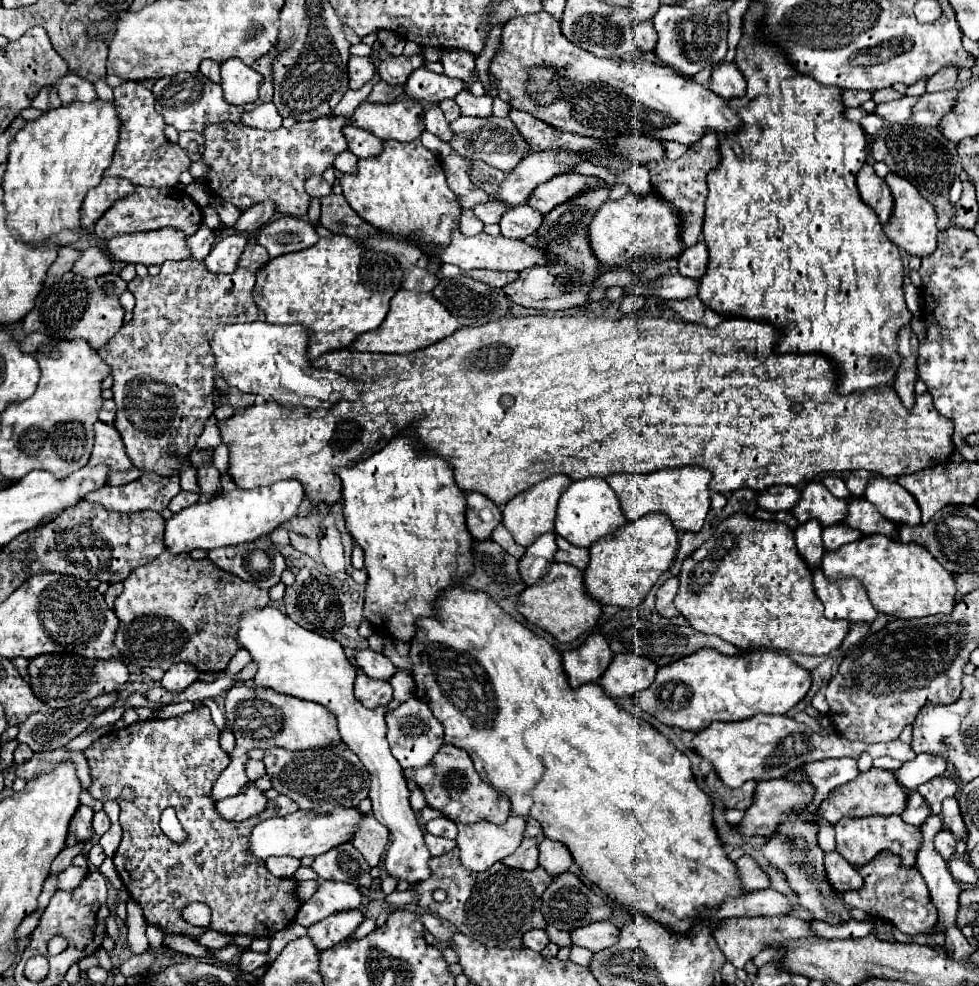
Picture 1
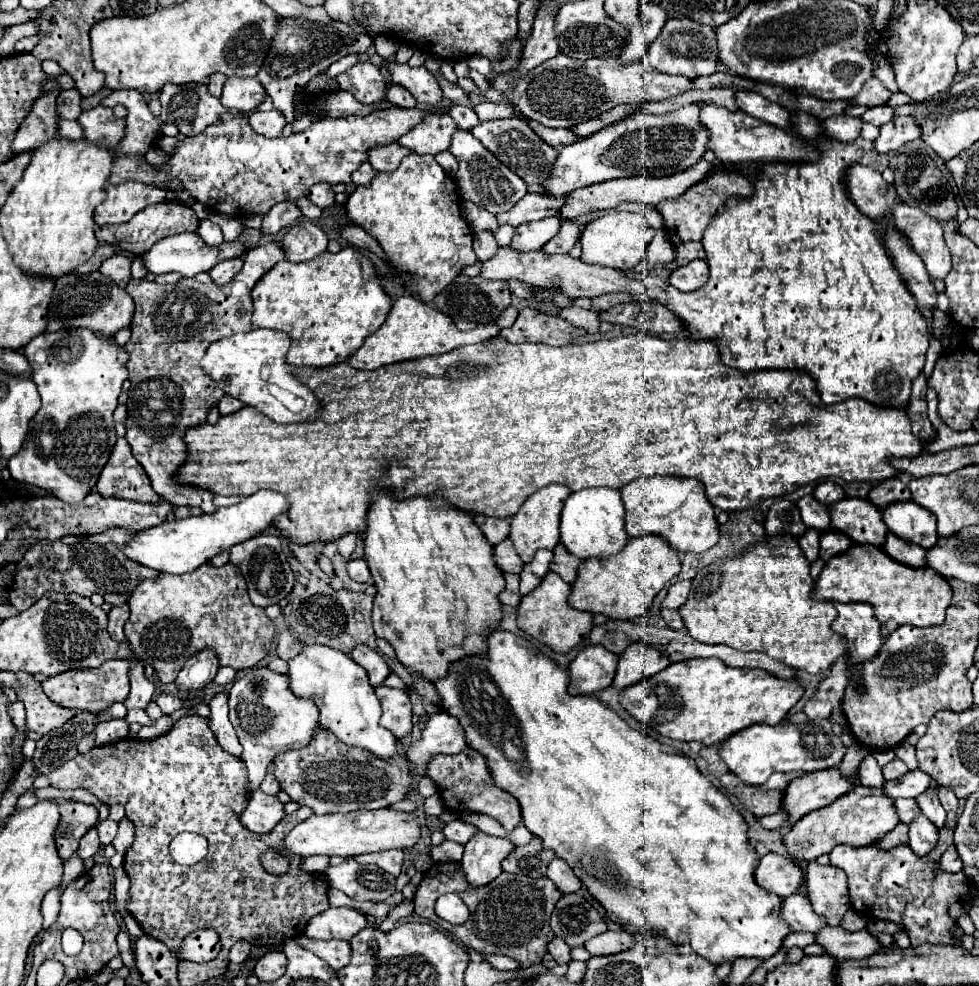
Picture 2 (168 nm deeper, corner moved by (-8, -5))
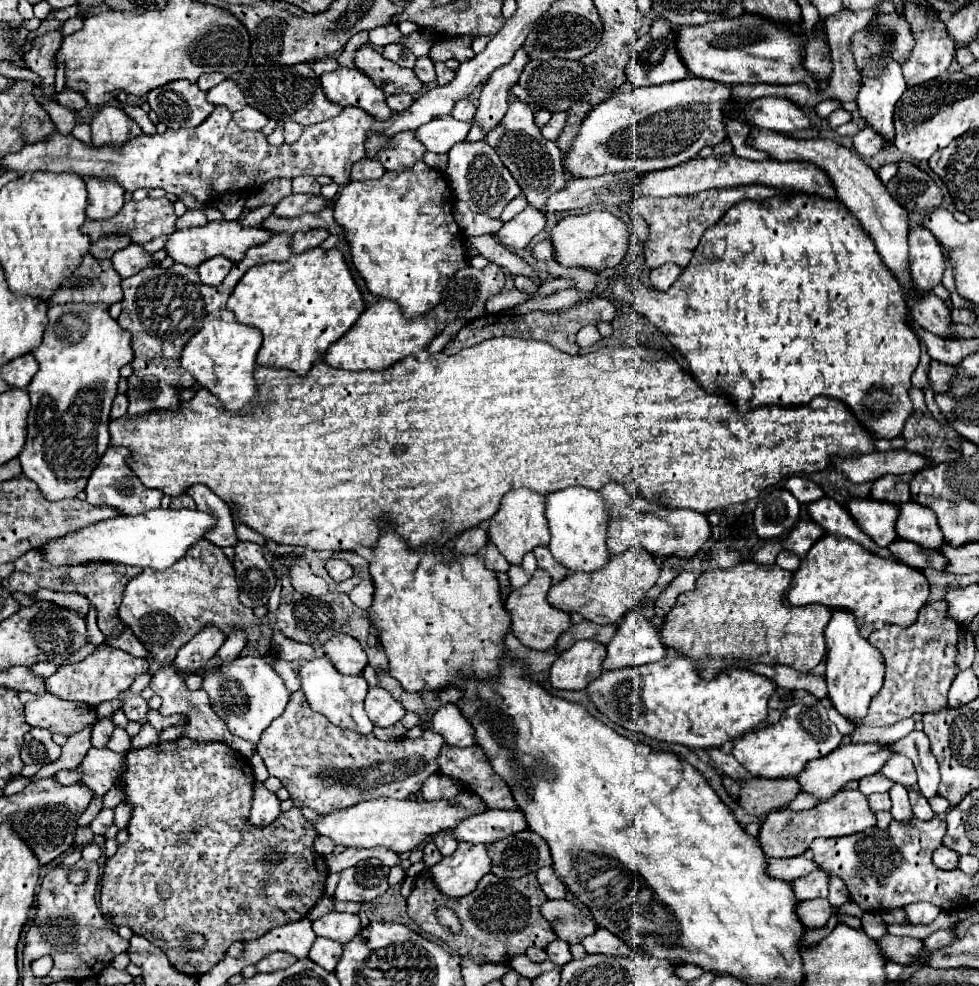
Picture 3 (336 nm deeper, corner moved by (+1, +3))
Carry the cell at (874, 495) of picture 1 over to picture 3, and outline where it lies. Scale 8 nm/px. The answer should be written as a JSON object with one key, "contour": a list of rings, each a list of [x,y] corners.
{"contour":[[[916,502],[900,506],[896,532],[902,540],[920,544],[922,548],[938,550],[944,544],[944,536],[936,522],[936,514],[930,508],[922,508]]]}

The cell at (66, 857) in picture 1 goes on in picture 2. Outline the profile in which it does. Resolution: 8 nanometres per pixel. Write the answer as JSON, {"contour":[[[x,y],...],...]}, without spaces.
{"contour":[[[91,828],[81,840],[79,840],[79,850],[77,850],[77,856],[81,858],[81,860],[87,860],[87,858],[91,858],[97,850],[99,850],[99,838],[97,838],[97,830],[95,828]]]}

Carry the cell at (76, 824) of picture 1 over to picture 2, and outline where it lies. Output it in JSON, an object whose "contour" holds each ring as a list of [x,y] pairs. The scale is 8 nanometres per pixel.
{"contour":[[[65,800],[61,804],[61,824],[57,828],[55,840],[57,840],[57,850],[63,860],[71,858],[77,850],[77,844],[89,828],[97,826],[99,814],[95,806],[75,802],[75,800]]]}

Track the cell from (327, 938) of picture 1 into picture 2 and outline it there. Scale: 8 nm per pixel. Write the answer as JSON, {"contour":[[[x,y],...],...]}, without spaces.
{"contour":[[[299,936],[295,940],[299,946],[311,950],[313,954],[317,954],[321,960],[325,960],[331,968],[343,968],[349,964],[349,956],[351,956],[351,948],[347,940],[313,940],[309,936]]]}

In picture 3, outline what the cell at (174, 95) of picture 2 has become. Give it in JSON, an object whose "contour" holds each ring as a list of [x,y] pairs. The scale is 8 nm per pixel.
{"contour":[[[176,80],[150,90],[146,102],[170,130],[200,126],[214,110],[206,94],[188,80]]]}

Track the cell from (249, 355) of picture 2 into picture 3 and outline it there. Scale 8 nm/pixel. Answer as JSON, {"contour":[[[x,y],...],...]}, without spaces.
{"contour":[[[212,320],[188,340],[180,356],[180,366],[188,370],[202,388],[208,388],[226,410],[242,410],[248,402],[256,400],[258,394],[252,372],[256,370],[256,354],[260,344],[262,334],[256,328],[240,322],[228,324],[222,320]]]}

